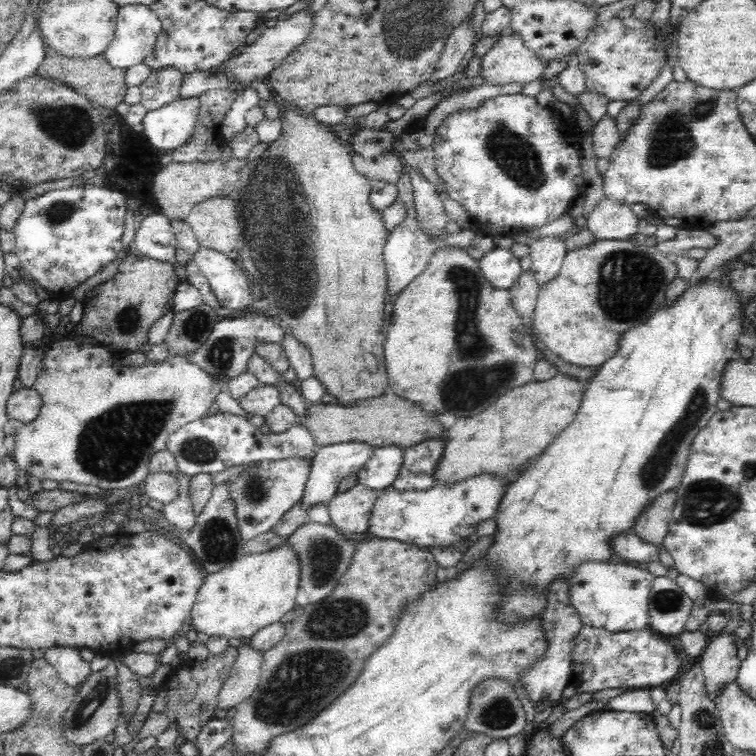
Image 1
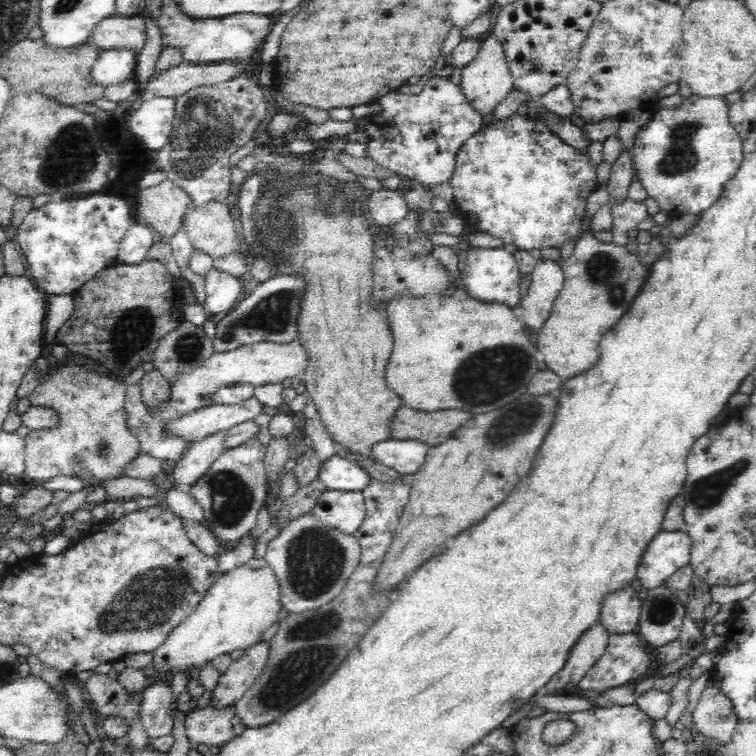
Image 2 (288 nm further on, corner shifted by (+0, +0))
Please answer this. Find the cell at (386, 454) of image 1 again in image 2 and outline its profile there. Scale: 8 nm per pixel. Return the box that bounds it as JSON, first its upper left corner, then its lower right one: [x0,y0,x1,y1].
[320,454,374,492]

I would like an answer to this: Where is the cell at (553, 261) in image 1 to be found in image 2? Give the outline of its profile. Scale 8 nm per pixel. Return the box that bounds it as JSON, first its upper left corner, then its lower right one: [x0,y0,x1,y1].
[520,258,566,332]

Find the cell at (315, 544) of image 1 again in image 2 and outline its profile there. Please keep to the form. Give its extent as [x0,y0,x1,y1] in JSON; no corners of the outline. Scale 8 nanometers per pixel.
[266,514,362,612]

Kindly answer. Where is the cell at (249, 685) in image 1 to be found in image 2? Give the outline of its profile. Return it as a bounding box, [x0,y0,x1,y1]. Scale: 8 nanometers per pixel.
[186,704,236,750]

